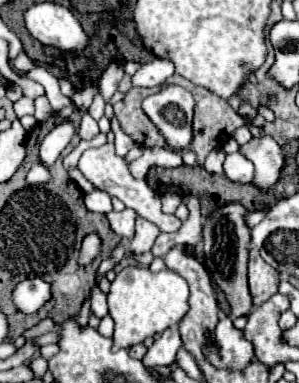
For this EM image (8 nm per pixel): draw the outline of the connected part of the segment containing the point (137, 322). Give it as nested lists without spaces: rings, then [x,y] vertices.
[[[130,266],[124,268],[116,280],[112,282],[110,294],[108,294],[108,308],[110,316],[114,318],[114,348],[130,348],[134,344],[144,342],[144,338],[162,334],[168,326],[178,324],[186,312],[188,312],[188,282],[176,274],[174,270],[160,270],[150,272],[148,268]]]

